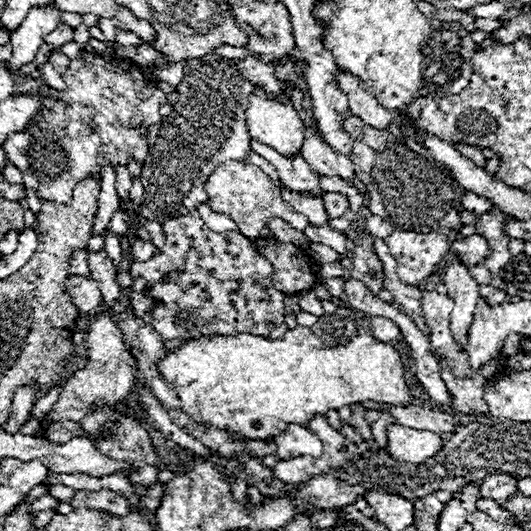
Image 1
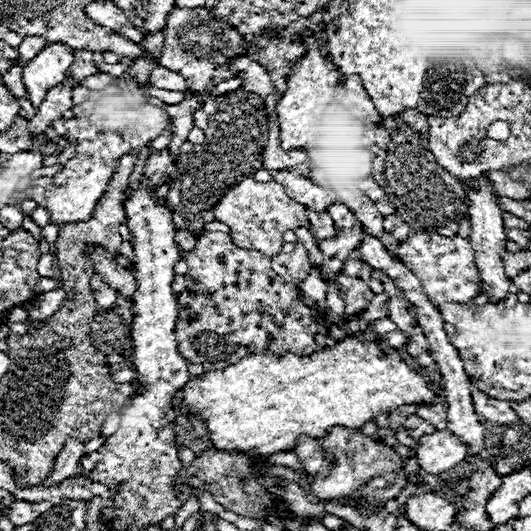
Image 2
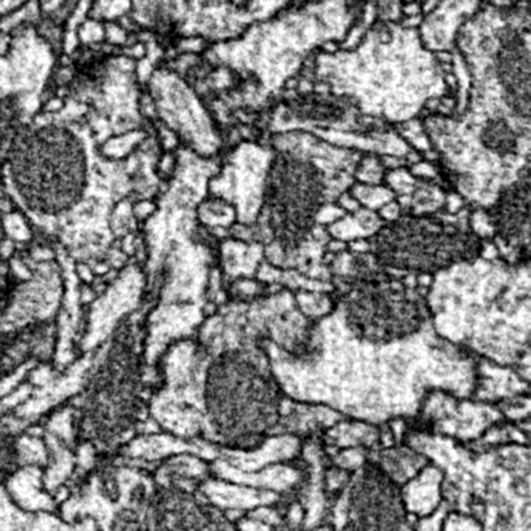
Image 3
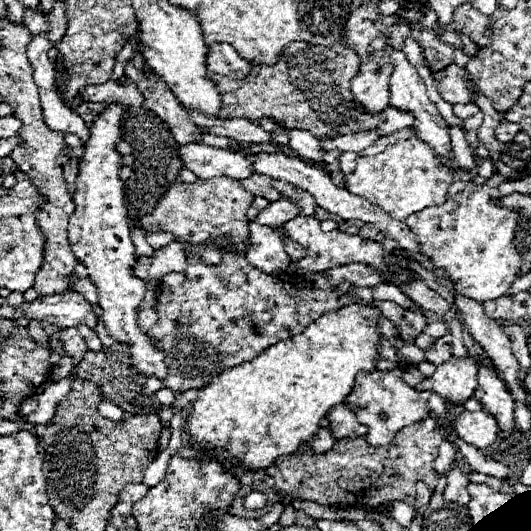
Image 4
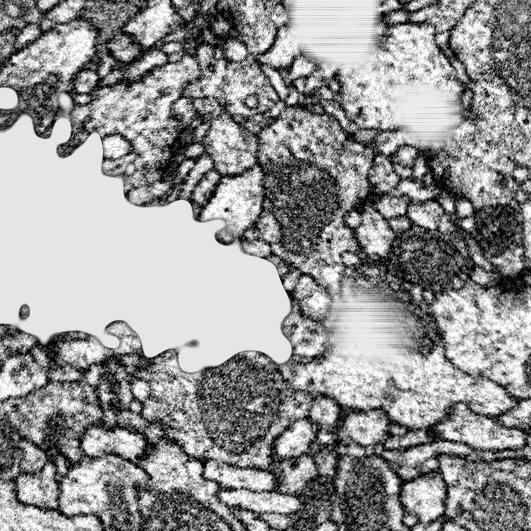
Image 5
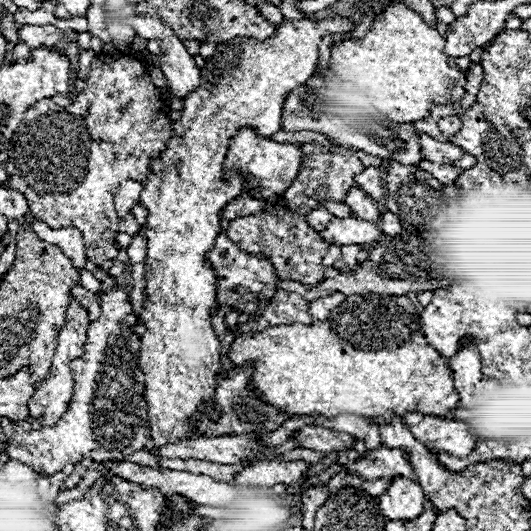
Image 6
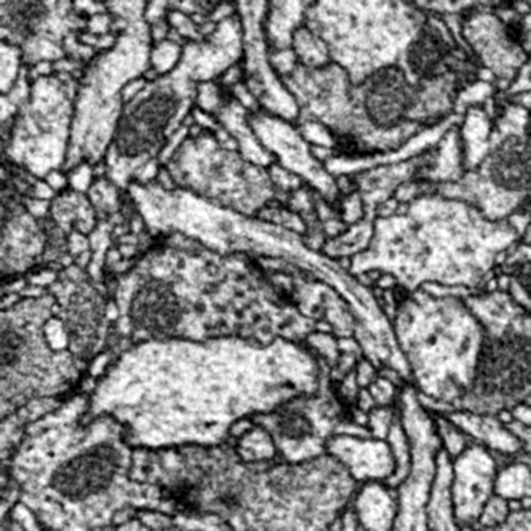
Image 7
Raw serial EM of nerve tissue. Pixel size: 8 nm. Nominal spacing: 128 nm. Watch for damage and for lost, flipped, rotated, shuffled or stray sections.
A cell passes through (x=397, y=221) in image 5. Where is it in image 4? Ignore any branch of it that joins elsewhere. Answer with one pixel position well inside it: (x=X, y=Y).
(x=348, y=162)

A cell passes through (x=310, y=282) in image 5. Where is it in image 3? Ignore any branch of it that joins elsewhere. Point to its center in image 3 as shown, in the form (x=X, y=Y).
(x=316, y=306)

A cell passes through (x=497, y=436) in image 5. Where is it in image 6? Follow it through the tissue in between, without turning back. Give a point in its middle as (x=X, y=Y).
(x=453, y=437)

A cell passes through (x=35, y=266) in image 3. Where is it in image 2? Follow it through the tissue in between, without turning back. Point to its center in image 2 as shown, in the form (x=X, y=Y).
(x=61, y=388)

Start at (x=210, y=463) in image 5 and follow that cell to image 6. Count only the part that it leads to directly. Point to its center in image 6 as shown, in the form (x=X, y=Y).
(x=264, y=474)

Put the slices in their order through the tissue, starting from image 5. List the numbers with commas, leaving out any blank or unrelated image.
5, 3, 6, 1, 2, 4, 7

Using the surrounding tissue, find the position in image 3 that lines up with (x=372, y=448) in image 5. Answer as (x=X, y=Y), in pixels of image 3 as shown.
(x=373, y=447)

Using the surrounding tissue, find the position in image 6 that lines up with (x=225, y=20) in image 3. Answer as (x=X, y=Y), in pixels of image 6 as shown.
(x=254, y=18)

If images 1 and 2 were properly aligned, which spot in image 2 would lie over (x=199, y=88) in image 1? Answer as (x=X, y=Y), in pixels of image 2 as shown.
(x=222, y=118)

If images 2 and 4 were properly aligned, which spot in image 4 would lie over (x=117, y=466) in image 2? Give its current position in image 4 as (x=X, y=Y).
(x=180, y=502)

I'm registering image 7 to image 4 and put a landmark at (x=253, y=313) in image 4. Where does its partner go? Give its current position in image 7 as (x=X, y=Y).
(x=230, y=298)

